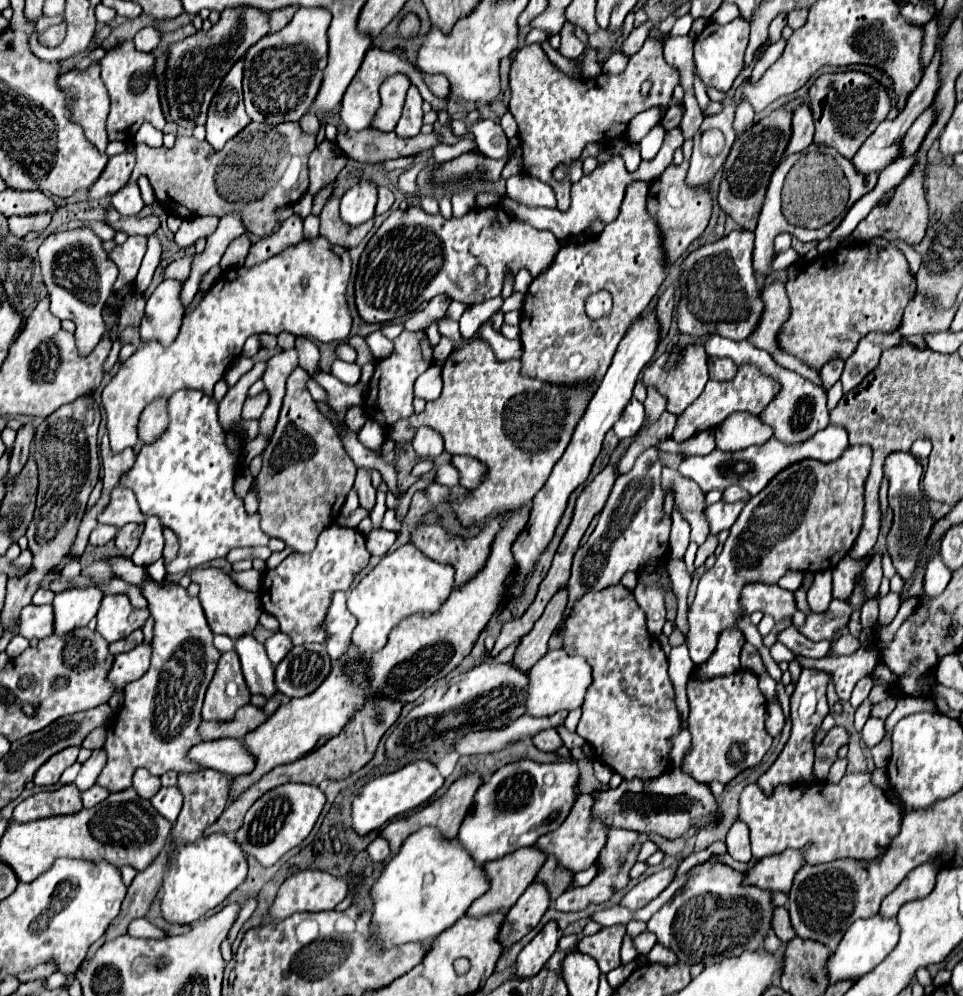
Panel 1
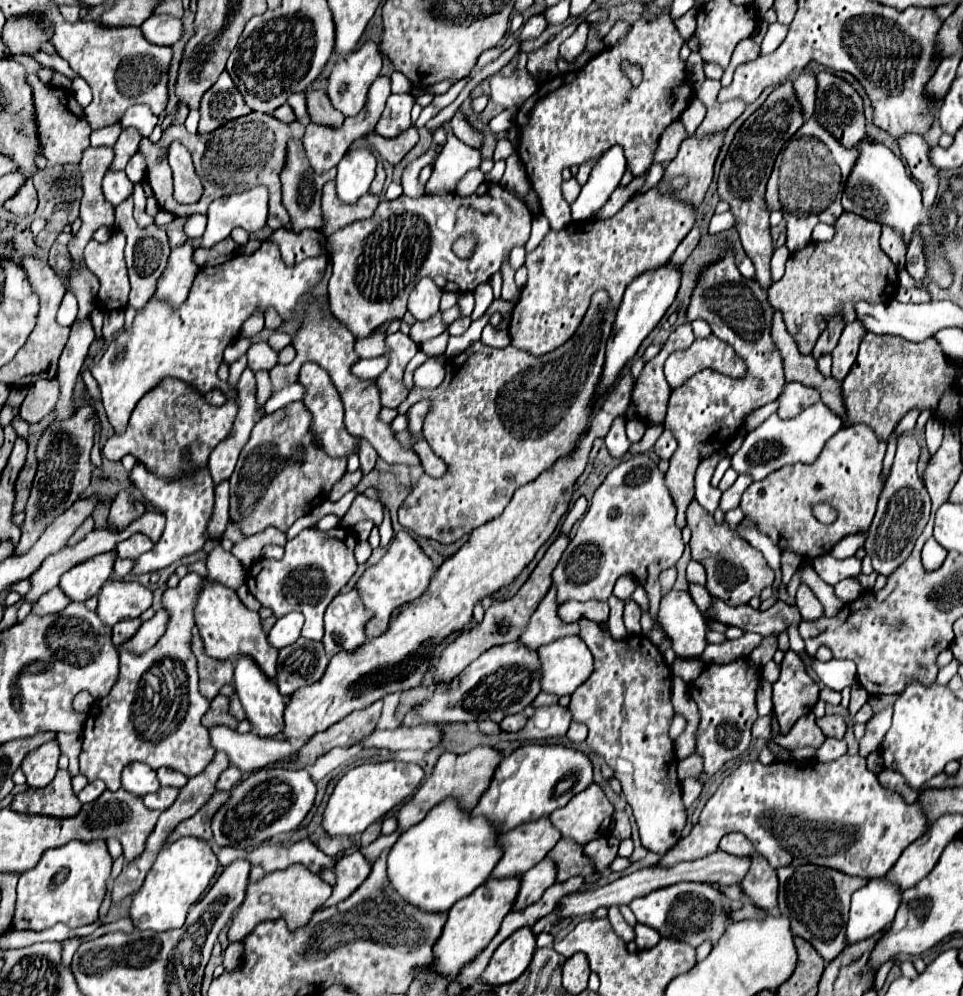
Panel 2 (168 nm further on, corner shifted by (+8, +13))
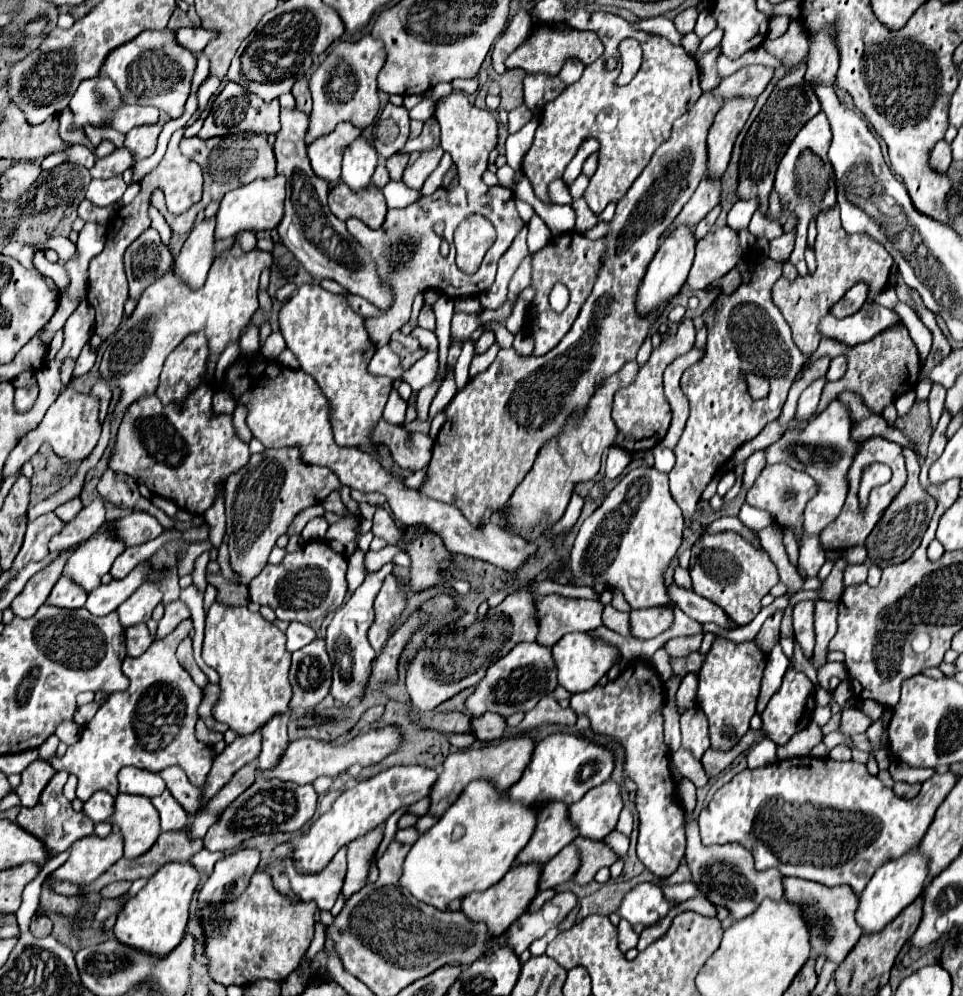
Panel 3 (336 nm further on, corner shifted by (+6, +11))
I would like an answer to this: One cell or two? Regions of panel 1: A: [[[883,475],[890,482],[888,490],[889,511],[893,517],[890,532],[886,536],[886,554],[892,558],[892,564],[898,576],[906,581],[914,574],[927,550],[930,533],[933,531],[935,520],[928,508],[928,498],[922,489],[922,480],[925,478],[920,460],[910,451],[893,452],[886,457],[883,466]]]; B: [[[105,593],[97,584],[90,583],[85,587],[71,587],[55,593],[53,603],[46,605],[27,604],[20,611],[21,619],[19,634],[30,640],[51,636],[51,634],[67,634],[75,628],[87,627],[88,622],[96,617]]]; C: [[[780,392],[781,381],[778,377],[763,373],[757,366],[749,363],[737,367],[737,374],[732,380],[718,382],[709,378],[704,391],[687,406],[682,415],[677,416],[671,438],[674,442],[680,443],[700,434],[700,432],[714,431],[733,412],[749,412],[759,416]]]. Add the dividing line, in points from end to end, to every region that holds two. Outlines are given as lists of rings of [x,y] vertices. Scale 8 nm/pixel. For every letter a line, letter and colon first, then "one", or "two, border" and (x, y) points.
A: one
B: two, border (53, 603), (54, 618), (53, 632)
C: one

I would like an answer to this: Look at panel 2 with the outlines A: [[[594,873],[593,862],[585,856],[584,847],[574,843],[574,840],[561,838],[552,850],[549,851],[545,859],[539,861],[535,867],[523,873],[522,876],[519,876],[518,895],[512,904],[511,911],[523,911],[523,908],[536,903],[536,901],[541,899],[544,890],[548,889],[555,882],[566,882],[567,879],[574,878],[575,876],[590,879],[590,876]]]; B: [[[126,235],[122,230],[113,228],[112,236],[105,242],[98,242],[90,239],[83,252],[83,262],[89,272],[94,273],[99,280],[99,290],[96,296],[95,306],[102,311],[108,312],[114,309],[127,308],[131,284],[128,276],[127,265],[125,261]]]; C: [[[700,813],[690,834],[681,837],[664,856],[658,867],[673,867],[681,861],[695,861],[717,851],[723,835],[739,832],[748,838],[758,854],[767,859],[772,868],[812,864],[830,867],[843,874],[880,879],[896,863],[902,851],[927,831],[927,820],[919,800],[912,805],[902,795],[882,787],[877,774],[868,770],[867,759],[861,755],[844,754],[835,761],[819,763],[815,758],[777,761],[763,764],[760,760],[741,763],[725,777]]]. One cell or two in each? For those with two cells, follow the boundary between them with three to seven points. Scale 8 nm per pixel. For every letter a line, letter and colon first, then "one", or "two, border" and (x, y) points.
A: two, border (546, 856), (555, 865), (556, 881)
B: one
C: one

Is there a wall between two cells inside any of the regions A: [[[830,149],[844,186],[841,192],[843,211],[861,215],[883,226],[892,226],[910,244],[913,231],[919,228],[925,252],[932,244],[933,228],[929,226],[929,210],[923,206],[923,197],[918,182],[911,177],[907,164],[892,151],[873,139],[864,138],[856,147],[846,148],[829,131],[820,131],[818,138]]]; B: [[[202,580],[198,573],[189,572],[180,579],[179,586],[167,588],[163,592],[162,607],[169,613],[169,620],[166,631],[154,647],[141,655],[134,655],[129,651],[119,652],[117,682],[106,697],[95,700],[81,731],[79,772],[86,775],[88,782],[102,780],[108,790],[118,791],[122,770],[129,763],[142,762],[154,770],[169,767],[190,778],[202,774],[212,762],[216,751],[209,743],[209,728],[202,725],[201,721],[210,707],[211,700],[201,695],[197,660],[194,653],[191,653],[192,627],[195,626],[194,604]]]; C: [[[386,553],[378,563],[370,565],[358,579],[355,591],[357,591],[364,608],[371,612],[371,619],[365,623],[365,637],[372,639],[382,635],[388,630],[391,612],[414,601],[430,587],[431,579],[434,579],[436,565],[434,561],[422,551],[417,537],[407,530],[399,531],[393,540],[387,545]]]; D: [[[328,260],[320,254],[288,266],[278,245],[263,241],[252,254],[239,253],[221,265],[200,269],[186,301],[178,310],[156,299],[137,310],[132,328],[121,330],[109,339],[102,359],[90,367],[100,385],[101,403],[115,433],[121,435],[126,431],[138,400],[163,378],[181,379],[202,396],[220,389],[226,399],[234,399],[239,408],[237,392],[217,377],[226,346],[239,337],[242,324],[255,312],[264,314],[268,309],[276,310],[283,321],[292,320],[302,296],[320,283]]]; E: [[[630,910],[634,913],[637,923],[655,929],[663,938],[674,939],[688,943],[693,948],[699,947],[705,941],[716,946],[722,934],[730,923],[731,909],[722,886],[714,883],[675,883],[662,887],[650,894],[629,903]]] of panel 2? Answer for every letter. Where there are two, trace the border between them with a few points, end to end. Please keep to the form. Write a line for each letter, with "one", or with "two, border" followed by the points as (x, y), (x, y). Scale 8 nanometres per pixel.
A: two, border (856, 147), (858, 156), (844, 183)
B: one
C: one
D: one
E: one

